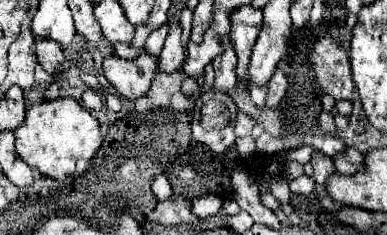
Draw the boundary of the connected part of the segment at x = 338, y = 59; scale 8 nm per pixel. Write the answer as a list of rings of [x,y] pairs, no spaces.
[[[330,35],[316,39],[308,53],[308,63],[312,63],[314,79],[324,95],[334,97],[334,101],[354,101],[348,51],[338,41],[334,41]]]

